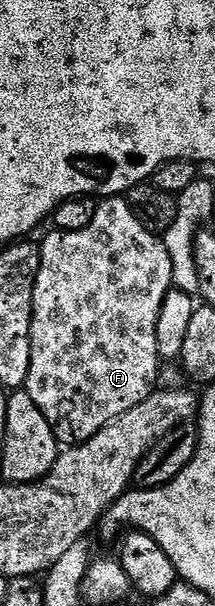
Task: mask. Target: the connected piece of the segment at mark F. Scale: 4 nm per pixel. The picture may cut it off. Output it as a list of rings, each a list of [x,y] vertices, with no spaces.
[[[121,195],[104,198],[98,204],[95,219],[91,219],[91,223],[83,231],[67,231],[66,233],[49,231],[45,241],[40,242],[40,246],[41,262],[39,275],[35,279],[33,322],[31,323],[31,371],[27,375],[24,390],[35,401],[35,406],[39,407],[39,410],[46,416],[47,423],[51,425],[51,431],[57,436],[62,446],[81,445],[87,439],[99,435],[103,427],[127,415],[131,407],[139,407],[143,399],[147,399],[155,392],[155,386],[158,384],[156,383],[157,365],[159,366],[155,327],[159,324],[159,307],[163,307],[163,299],[169,294],[169,290],[174,288],[171,255],[167,255],[164,240],[158,234],[147,231],[143,223],[139,223],[128,200]]]

